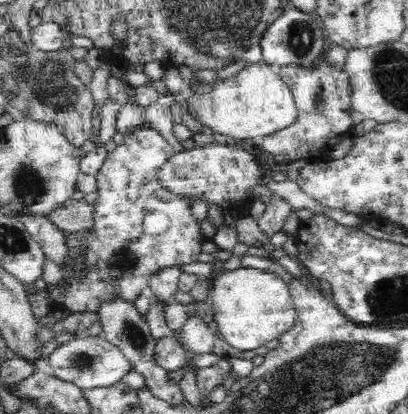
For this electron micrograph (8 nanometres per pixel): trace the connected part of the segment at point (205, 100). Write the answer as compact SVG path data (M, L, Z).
M264 61L244 63L238 73L216 82L214 86L215 88L211 93L189 97L187 99L187 110L192 113L194 118L196 117L201 123L222 135L230 135L235 140L253 139L260 142L266 136L290 127L297 118L297 105L293 91L278 74L277 68Z

